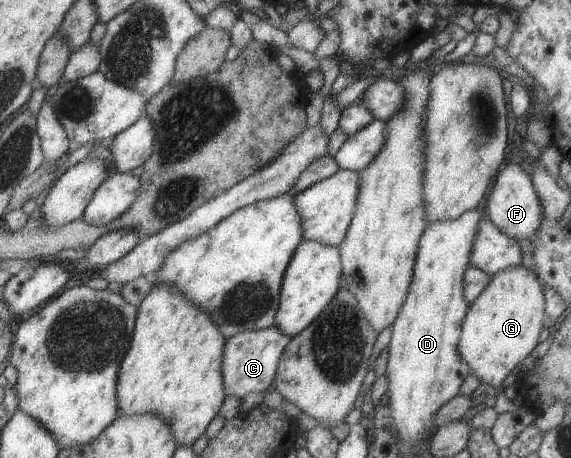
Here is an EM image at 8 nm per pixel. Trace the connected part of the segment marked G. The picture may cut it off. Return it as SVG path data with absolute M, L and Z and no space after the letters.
M521 264L490 276L479 297L468 307L462 321L457 353L483 383L499 391L504 376L517 368L537 345L545 316L543 287L537 275Z

